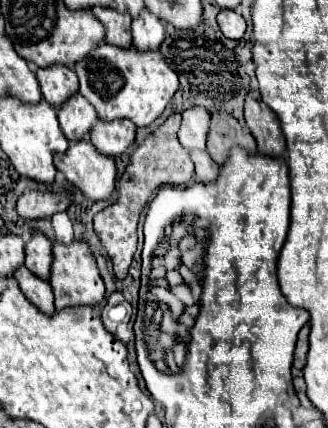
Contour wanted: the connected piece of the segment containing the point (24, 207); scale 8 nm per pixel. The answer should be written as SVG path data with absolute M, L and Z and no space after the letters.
M24 192L16 202L16 212L26 220L50 218L54 212L64 212L72 198L68 194L50 192Z

